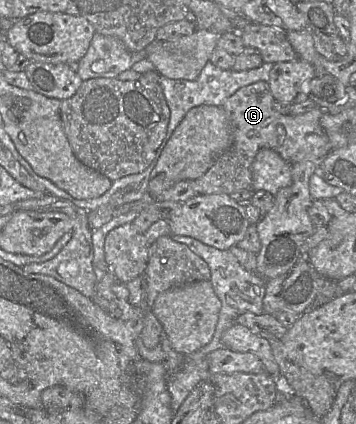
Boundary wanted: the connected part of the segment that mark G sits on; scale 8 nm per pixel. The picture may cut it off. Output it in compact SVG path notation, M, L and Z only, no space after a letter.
M258 81L237 90L227 98L221 106L228 114L233 128L233 143L231 147L222 153L208 169L208 171L196 180L198 195L204 194L228 194L233 195L238 191L254 191L251 167L259 150L267 148L277 152L285 161L294 164L304 160L316 163L321 161L332 150L325 130L320 124L324 111L316 107L300 115L281 114L274 109L275 99L270 91L268 82Z

